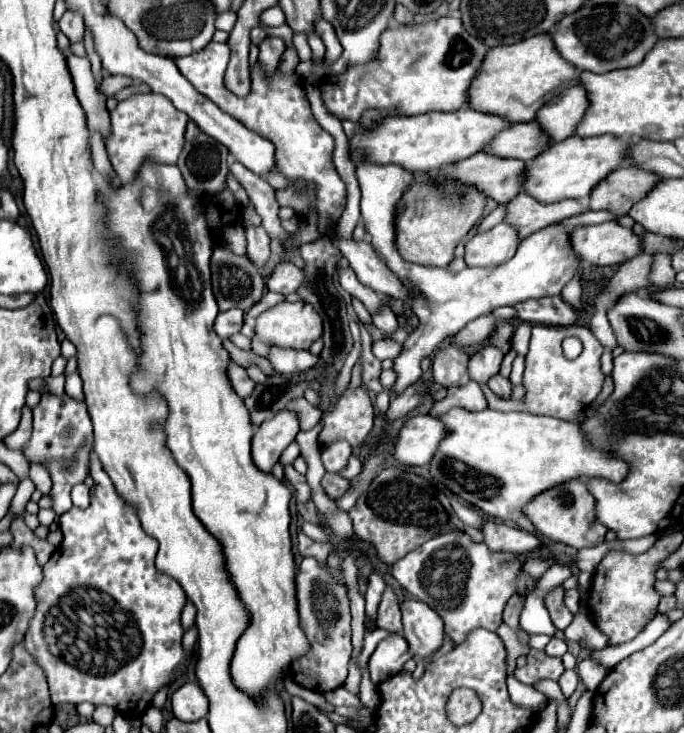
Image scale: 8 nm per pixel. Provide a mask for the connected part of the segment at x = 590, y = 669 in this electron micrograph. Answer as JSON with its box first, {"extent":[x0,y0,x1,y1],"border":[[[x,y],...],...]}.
{"extent":[579,657,607,691],"border":[[[587,657],[579,663],[579,677],[583,679],[583,683],[587,685],[589,691],[595,691],[599,687],[599,683],[605,679],[605,675],[607,675],[607,669],[593,663],[591,657]]]}

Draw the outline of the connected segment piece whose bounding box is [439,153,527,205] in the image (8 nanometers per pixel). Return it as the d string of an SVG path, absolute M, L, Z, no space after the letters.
M475 153L469 159L457 161L449 167L441 169L439 175L443 179L453 179L453 181L461 181L465 185L475 185L487 197L495 199L499 205L505 205L521 191L521 183L525 179L525 167L527 167L527 163L521 159L505 159L505 157L491 155L491 153Z

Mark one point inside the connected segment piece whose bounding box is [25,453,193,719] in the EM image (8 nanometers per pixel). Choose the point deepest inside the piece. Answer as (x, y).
(89, 651)

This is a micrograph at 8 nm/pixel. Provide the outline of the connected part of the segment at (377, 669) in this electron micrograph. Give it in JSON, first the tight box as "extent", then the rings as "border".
{"extent":[367,635,409,685],"border":[[[393,635],[381,641],[367,661],[373,685],[381,685],[381,681],[387,681],[389,677],[393,677],[393,673],[399,673],[409,659],[409,645],[401,635]]]}

